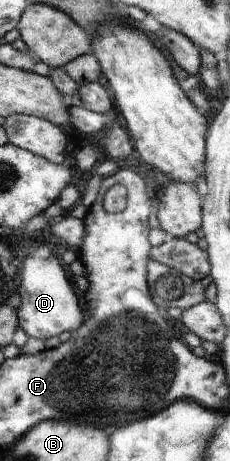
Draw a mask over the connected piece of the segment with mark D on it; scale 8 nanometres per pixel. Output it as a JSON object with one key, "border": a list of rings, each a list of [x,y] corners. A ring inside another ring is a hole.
{"border":[[[46,243],[40,244],[31,255],[26,256],[19,264],[21,286],[19,295],[21,306],[17,311],[19,328],[30,338],[48,340],[52,336],[70,333],[84,323],[82,308],[78,306],[78,296],[60,264],[60,260],[50,252]]]}

